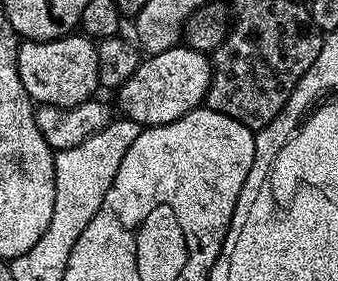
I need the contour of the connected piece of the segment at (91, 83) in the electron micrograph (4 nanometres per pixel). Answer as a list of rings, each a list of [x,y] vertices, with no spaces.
[[[85,34],[61,36],[59,40],[22,40],[18,45],[20,82],[31,100],[39,105],[74,107],[91,99],[99,91],[98,50]]]

